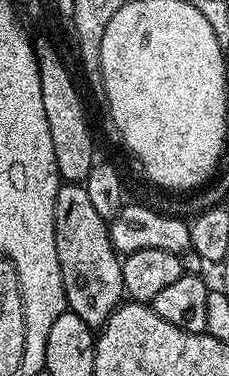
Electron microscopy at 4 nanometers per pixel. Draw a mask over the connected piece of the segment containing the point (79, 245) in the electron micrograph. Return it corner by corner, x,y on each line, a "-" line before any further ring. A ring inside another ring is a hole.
62,183
55,198
55,250
59,254
59,270
63,274
63,290
68,311
79,314
79,318
83,318
89,328
100,329
111,318
113,311
121,307
126,293
121,273
122,257
113,249
108,223
99,218
84,183

